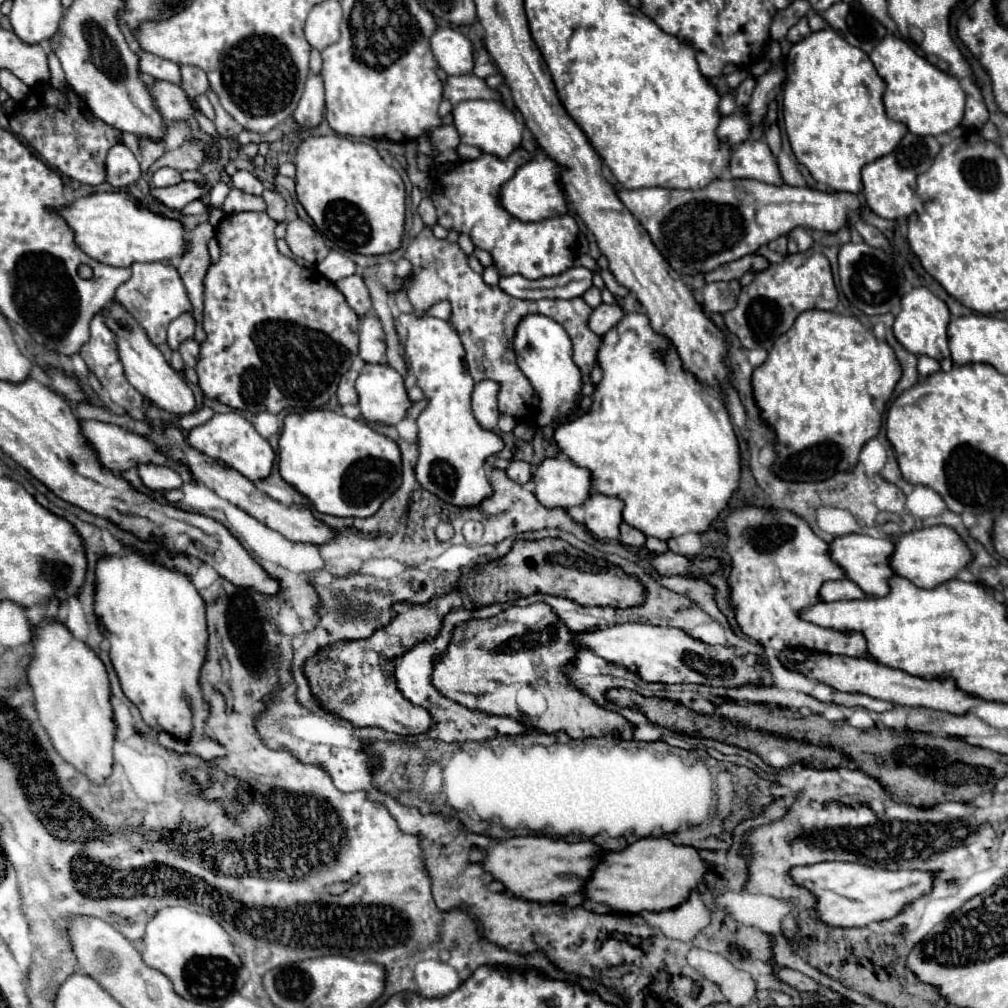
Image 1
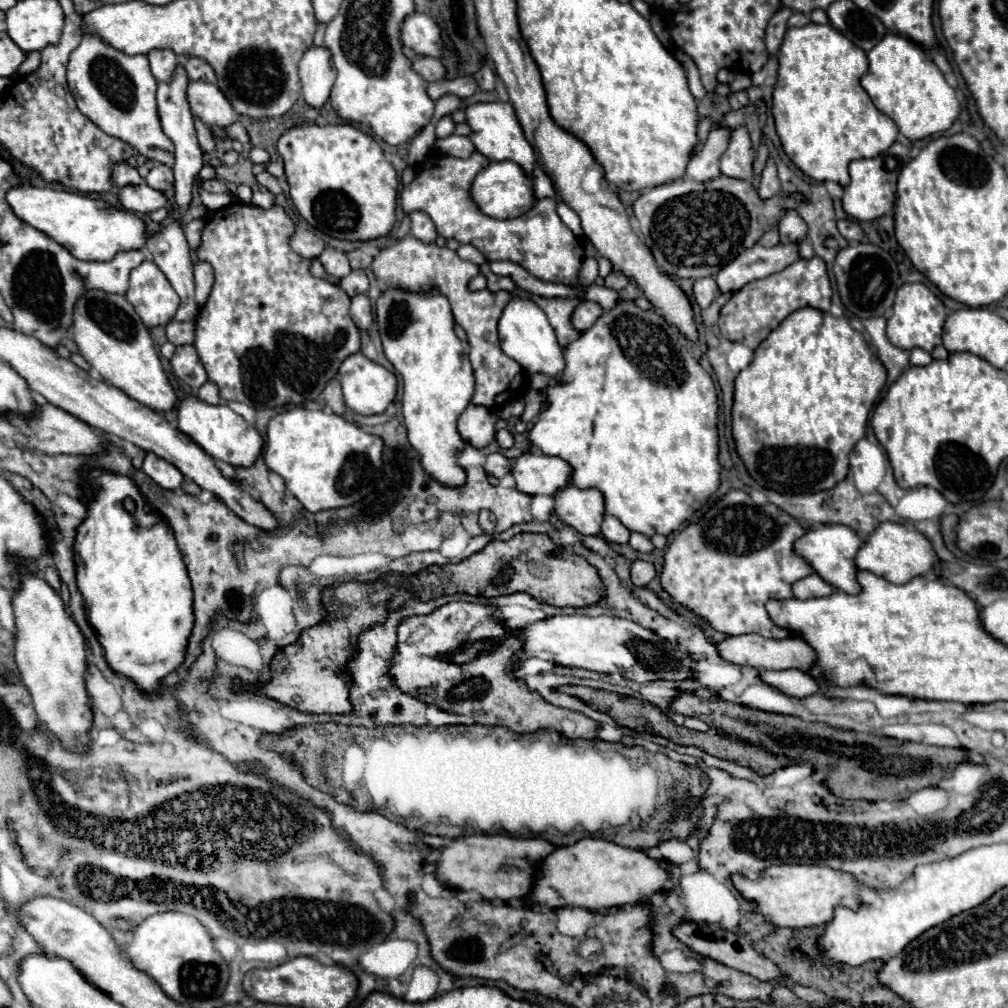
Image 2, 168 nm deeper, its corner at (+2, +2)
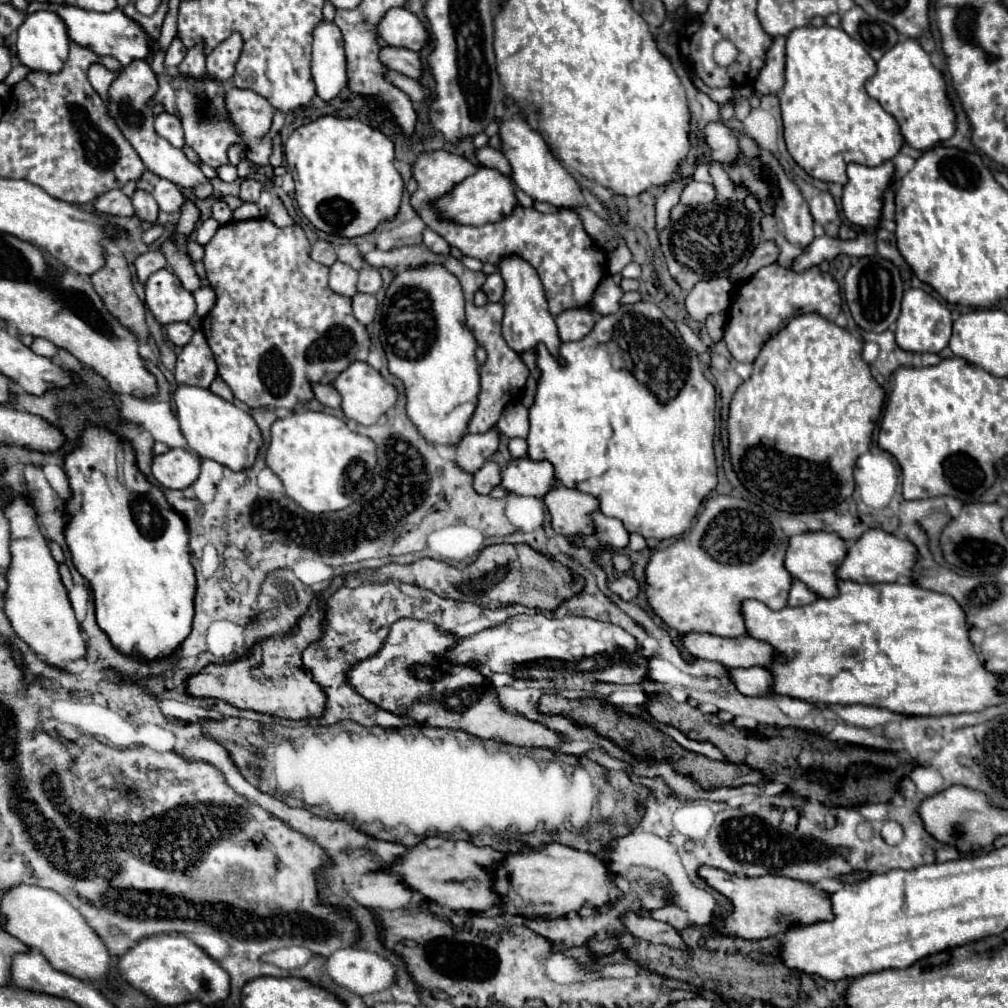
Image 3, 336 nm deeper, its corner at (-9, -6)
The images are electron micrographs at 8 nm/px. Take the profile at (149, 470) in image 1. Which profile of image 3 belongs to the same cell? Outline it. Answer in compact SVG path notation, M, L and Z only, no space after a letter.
M183 448L167 450L153 458L153 476L171 490L189 488L199 476L199 460Z

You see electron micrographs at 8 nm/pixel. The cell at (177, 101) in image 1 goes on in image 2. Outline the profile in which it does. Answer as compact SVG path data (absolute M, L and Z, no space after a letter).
M190 82L188 102L190 102L192 114L198 118L204 118L204 122L208 122L210 126L226 128L226 126L230 126L242 118L232 108L228 98L220 92L220 88L216 84Z

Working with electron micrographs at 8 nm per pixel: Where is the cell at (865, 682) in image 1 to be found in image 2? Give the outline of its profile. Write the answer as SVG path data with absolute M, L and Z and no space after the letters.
M742 634L742 636L728 636L726 640L716 644L718 656L726 662L738 664L738 666L752 666L758 670L808 670L812 666L812 648L800 640L800 638L784 638L784 640L774 640L774 638L764 638L760 634Z

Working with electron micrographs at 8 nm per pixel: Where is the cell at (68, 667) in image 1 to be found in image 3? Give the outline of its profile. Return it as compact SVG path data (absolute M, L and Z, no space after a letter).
M13 496L11 504L5 508L5 516L11 522L11 566L5 576L9 584L5 614L17 636L25 640L37 656L41 656L49 666L63 670L65 664L83 660L87 646L67 590L61 582L57 562L53 560L47 540L37 524L37 512L27 498Z

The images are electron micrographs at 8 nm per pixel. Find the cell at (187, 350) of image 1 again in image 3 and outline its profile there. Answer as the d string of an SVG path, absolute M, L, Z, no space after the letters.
M175 322L167 326L167 338L175 344L175 346L185 346L193 336L193 330L189 328L187 322Z

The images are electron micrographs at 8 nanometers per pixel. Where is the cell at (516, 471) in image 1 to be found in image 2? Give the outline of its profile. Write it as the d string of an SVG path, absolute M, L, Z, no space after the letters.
M488 454L486 464L484 464L484 472L488 476L504 478L506 474L510 474L510 460L504 454Z

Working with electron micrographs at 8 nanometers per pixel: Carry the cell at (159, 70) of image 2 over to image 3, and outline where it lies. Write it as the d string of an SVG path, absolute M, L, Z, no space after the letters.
M173 40L171 42L171 46L169 46L169 50L167 50L167 54L165 54L165 66L167 68L175 68L175 66L179 66L179 62L185 58L185 46L181 44L181 40Z

